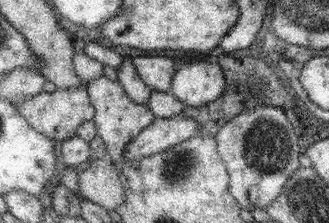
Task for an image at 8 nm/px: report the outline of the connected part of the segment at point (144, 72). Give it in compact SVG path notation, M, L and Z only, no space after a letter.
M135 57L135 70L139 78L153 90L170 92L177 65L169 57Z

